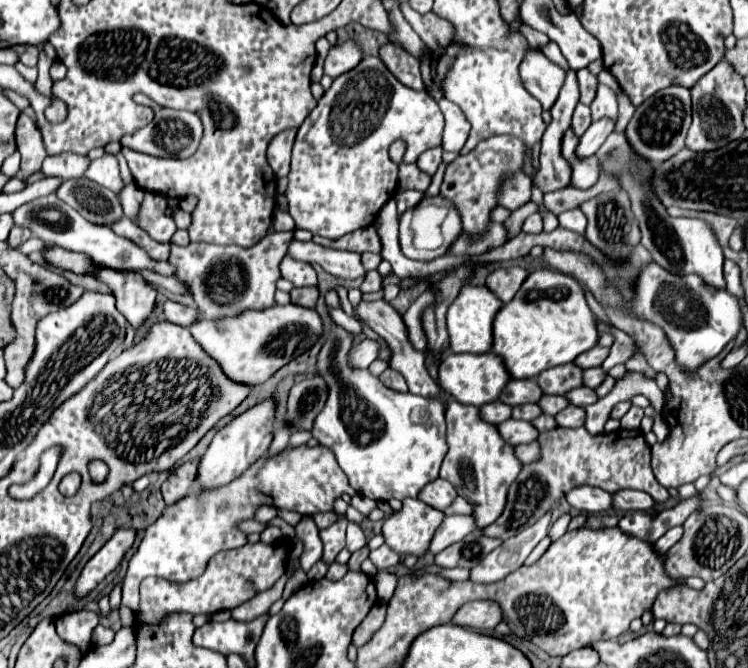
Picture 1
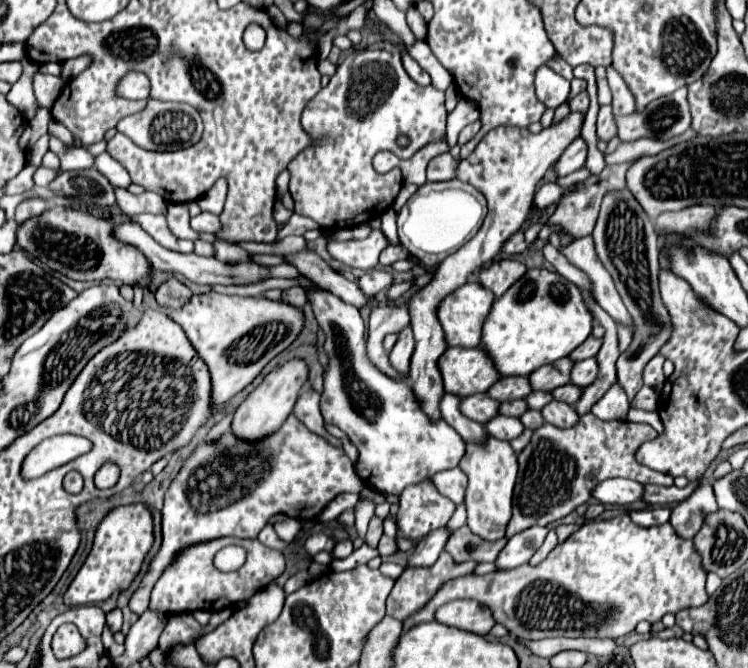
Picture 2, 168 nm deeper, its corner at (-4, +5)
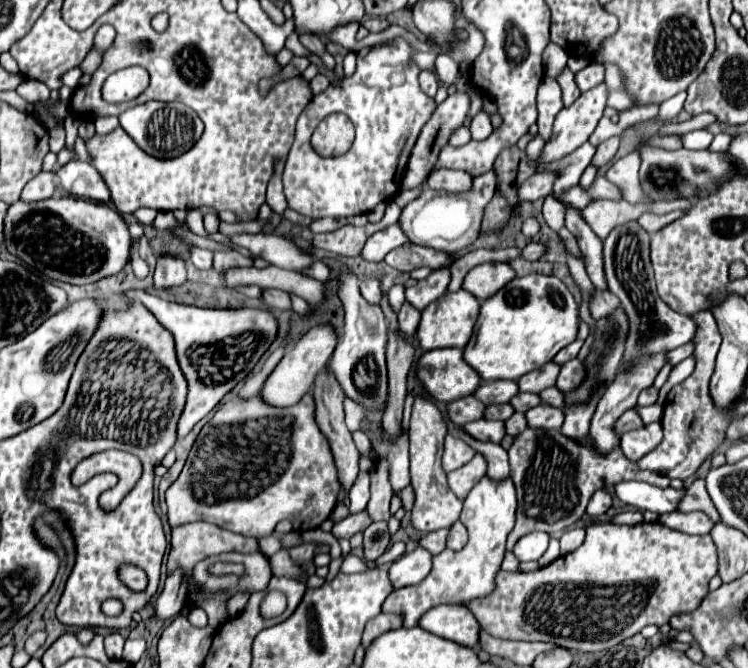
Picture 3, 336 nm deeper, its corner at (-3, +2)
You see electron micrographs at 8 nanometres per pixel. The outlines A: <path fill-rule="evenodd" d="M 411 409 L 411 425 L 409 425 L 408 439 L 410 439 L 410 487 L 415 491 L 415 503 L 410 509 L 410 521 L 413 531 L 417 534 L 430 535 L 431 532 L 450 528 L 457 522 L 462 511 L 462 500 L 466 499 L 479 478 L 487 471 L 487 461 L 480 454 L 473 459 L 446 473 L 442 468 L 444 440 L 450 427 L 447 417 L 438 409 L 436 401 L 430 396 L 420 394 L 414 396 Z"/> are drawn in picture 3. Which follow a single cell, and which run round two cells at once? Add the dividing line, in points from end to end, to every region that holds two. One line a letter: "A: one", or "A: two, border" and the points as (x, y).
A: two, border (446, 473), (447, 487), (461, 500)

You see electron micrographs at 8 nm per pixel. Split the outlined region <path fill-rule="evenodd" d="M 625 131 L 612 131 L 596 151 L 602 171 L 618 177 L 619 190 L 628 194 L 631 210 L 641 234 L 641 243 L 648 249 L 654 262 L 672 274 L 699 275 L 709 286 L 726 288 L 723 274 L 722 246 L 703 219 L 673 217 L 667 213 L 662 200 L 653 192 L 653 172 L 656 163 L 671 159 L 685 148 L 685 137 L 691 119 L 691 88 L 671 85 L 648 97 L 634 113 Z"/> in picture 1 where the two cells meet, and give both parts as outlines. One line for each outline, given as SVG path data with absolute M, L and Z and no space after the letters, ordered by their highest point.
M671 85L648 97L634 113L625 129L628 142L637 155L649 162L664 162L685 148L691 119L691 88Z
M612 131L595 156L602 171L618 177L618 189L628 194L632 213L638 222L641 243L648 249L654 262L672 274L699 275L709 286L726 288L723 274L725 255L716 234L703 219L673 217L667 213L667 207L662 205L662 200L657 199L653 192L653 172L656 172L656 163L637 155L629 144L625 131Z

